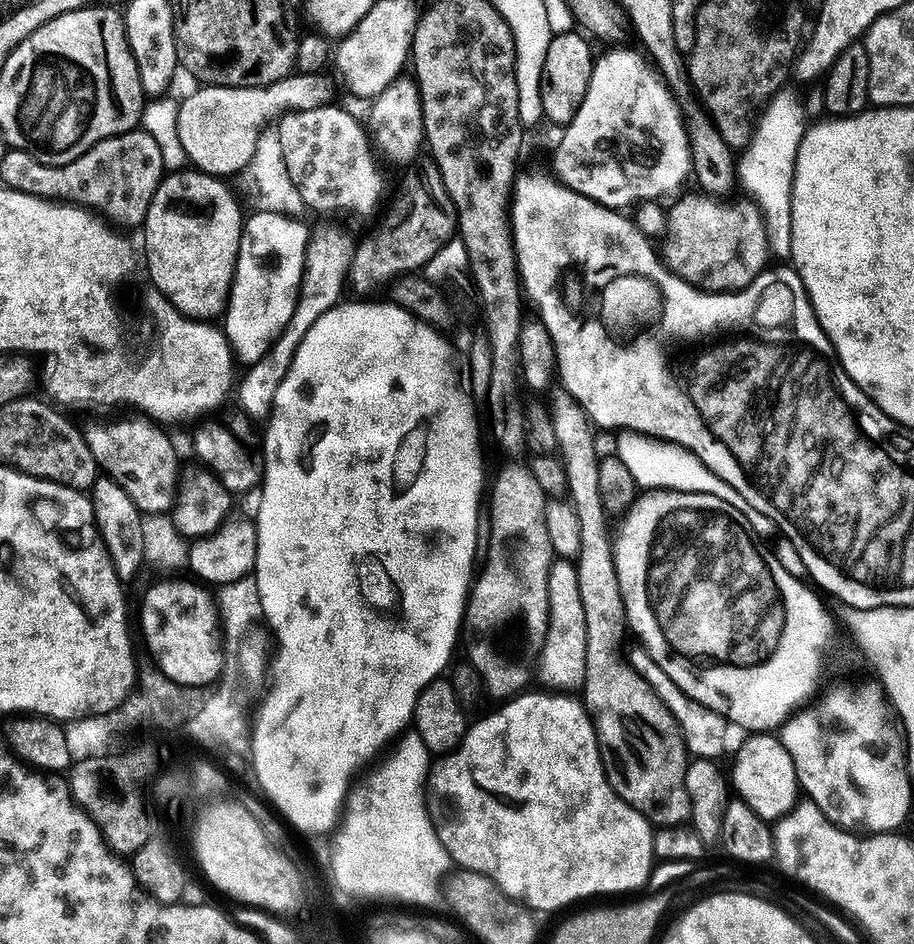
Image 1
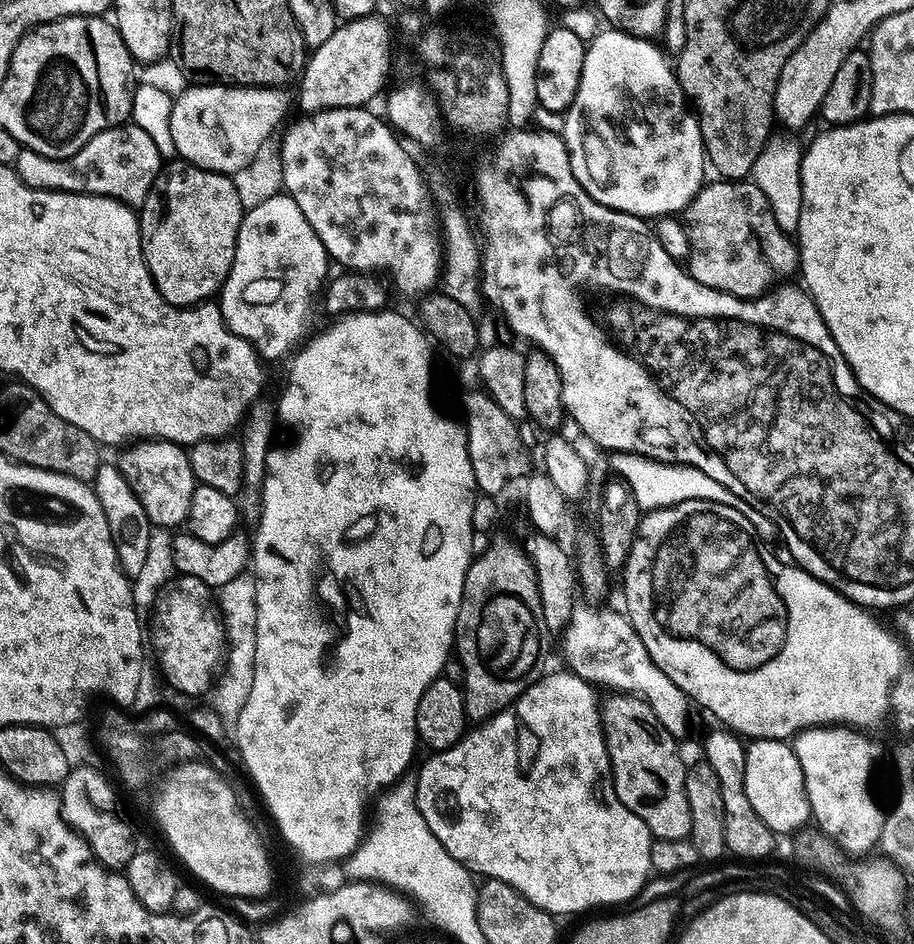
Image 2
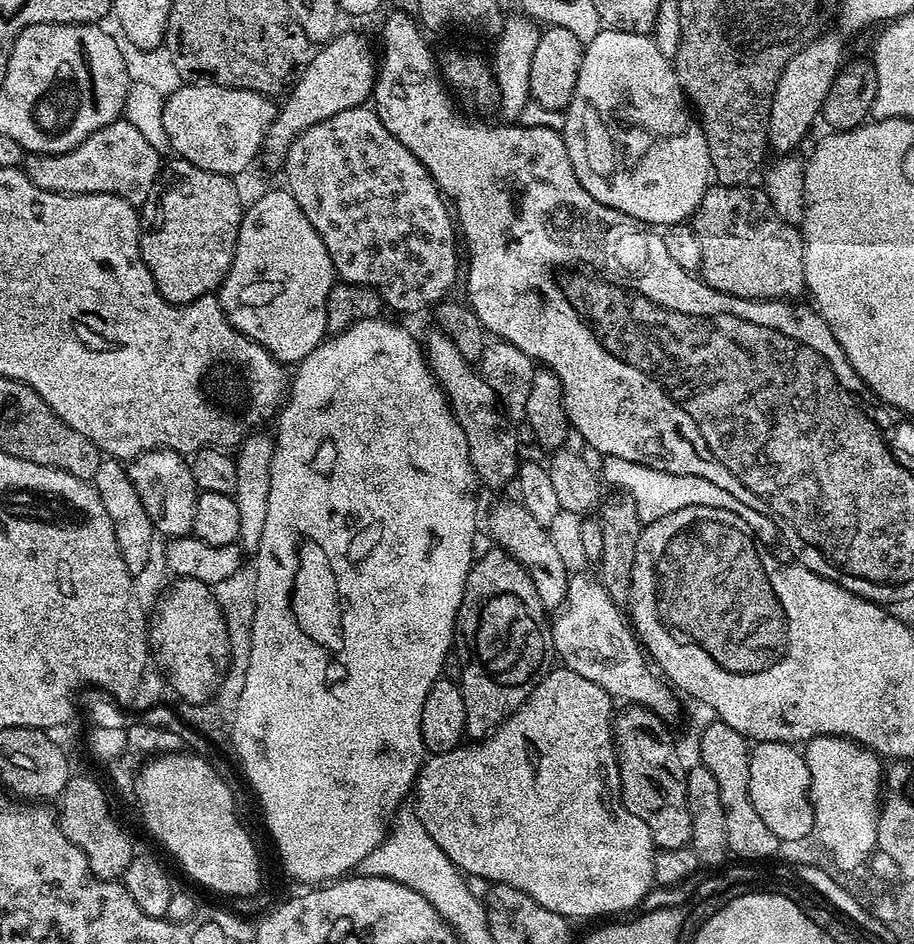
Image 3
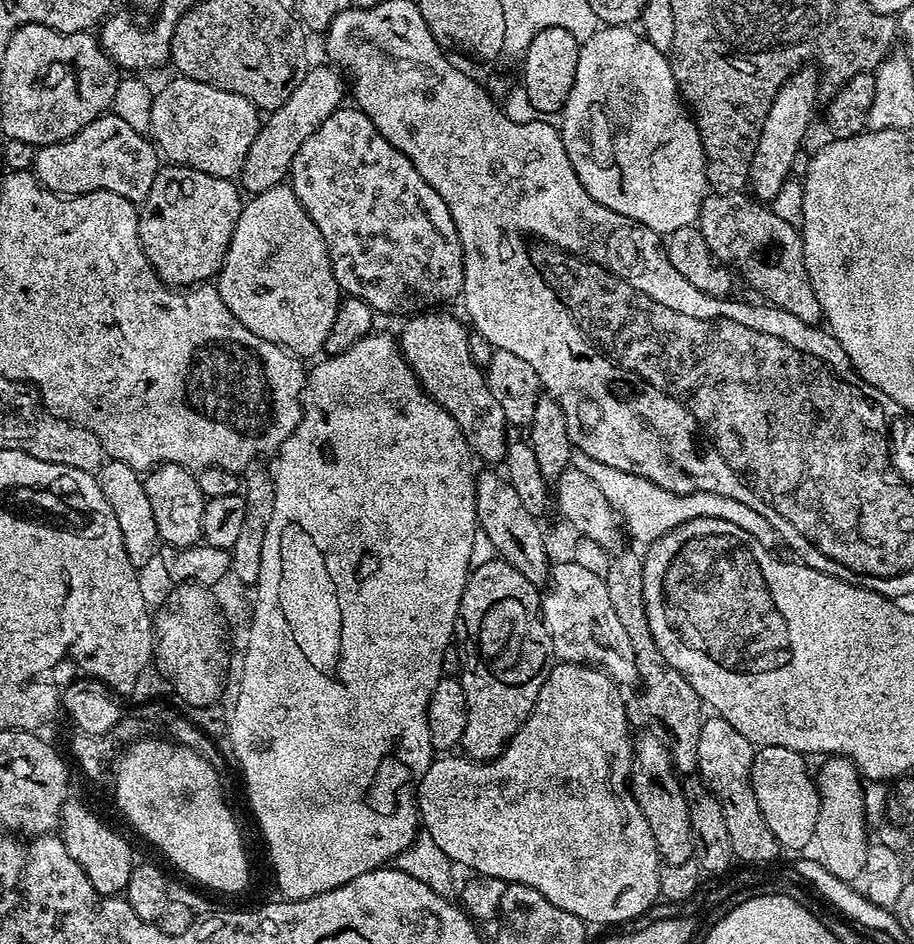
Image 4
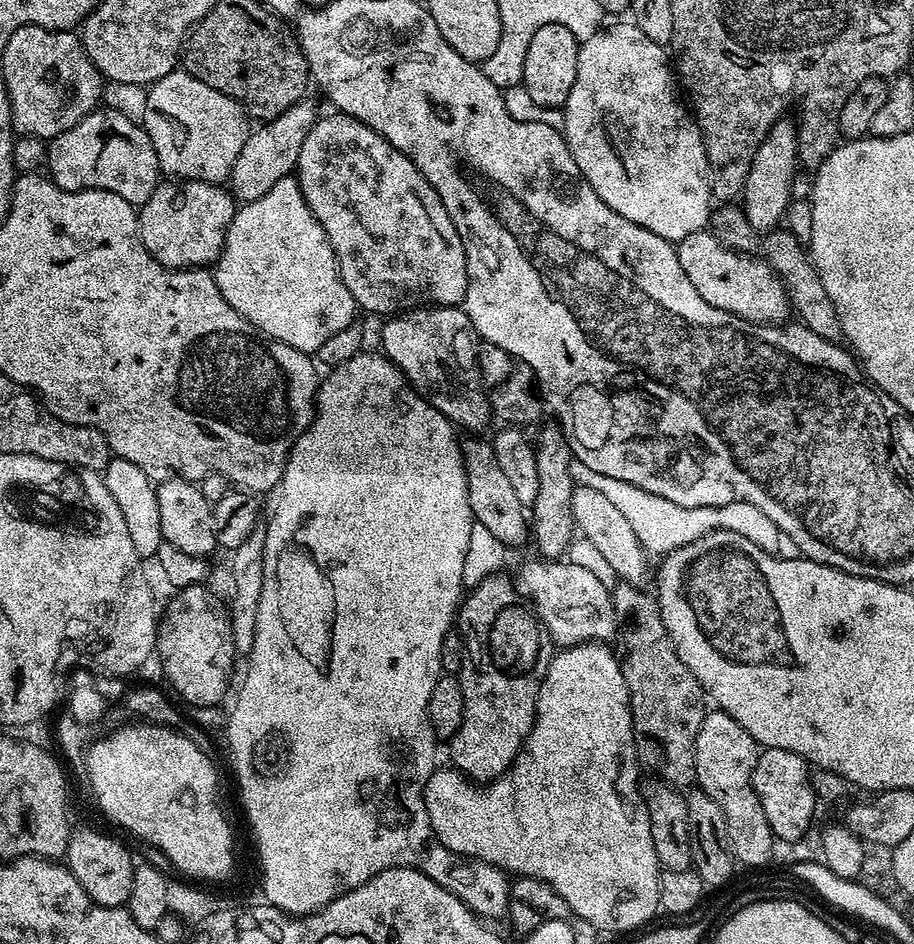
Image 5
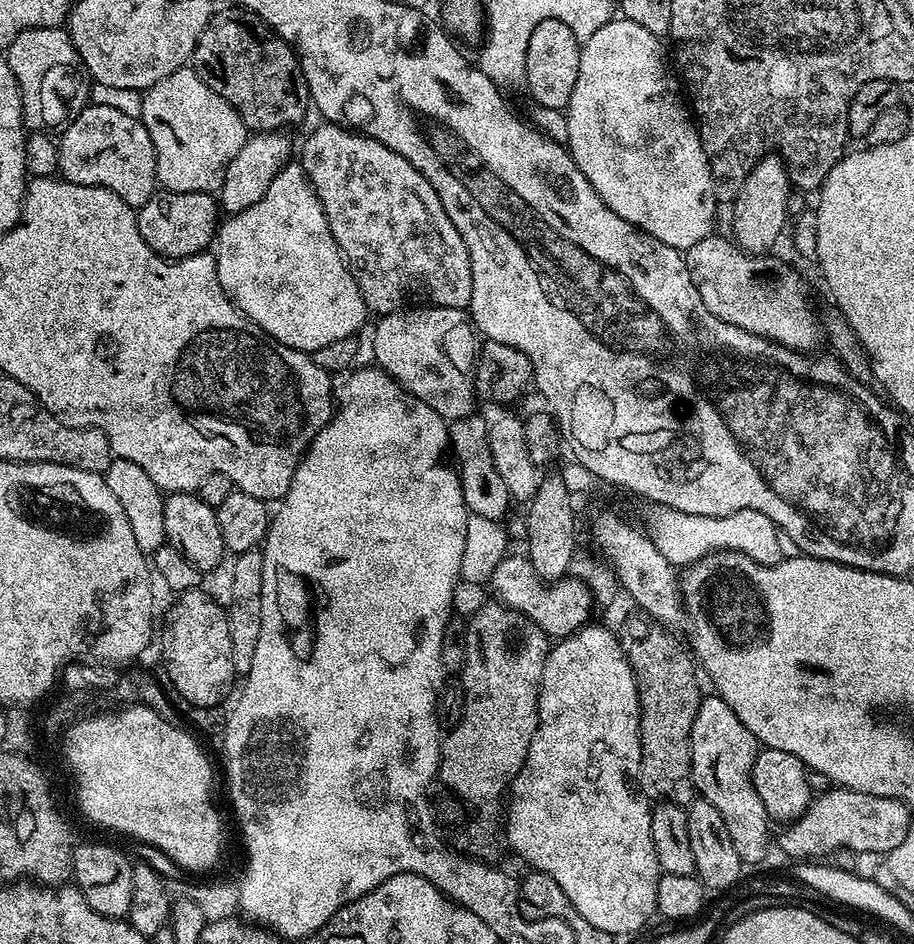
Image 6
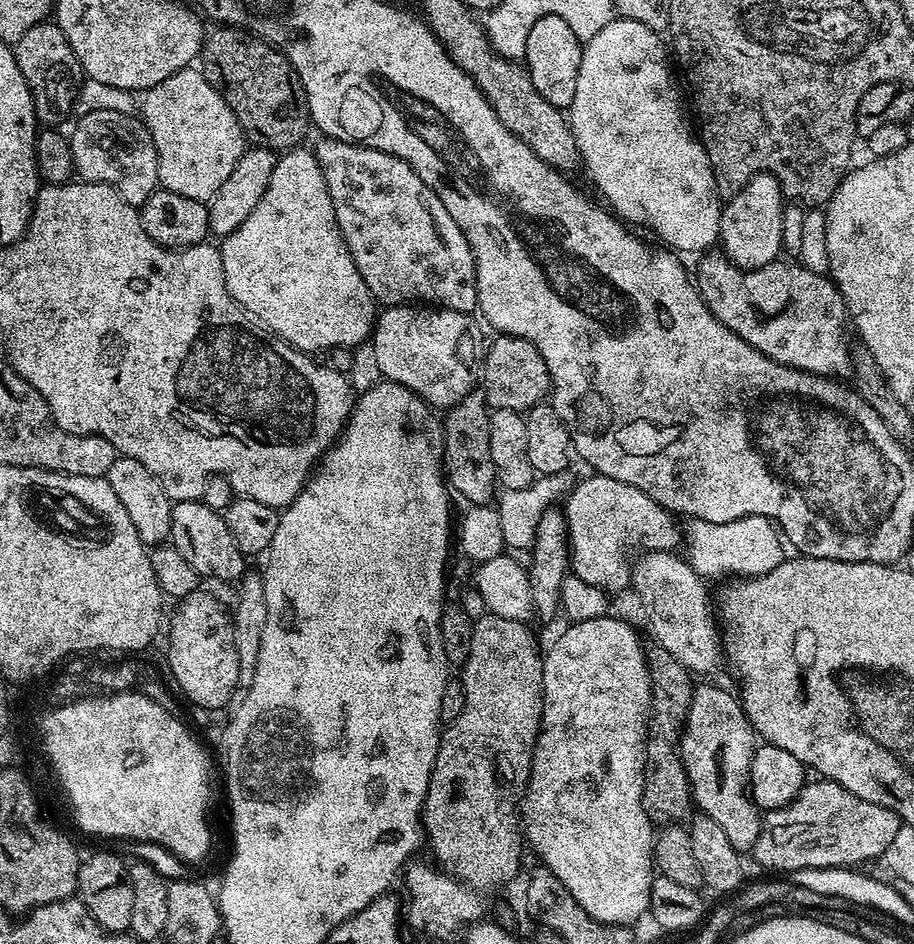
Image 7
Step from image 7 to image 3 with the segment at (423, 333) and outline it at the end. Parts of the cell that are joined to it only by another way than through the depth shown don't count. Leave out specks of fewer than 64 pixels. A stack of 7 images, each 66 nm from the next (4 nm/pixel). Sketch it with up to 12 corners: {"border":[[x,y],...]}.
{"border":[[444,332],[428,367],[490,488],[517,477],[518,438],[485,379]]}

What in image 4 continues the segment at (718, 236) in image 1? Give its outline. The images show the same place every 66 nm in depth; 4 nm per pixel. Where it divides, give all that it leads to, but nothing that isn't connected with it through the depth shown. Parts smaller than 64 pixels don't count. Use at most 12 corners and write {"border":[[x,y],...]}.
{"border":[[743,191],[705,195],[717,261],[821,323],[800,228]]}

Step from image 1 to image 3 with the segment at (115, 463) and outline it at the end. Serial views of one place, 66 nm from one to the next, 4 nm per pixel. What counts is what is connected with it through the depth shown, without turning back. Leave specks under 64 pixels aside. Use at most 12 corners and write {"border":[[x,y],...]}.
{"border":[[155,448],[126,467],[153,529],[189,535],[198,495],[189,461]]}

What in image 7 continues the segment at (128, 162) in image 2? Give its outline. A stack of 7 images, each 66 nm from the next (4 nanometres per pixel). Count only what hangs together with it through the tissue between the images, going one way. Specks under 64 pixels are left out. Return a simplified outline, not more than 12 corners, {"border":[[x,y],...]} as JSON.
{"border":[[94,110],[70,132],[81,181],[126,202],[158,191],[143,119]]}

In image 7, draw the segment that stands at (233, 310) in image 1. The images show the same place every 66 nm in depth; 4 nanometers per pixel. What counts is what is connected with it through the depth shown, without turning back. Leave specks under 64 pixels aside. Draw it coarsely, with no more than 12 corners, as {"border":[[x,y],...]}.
{"border":[[315,151],[277,159],[218,247],[228,292],[305,354],[378,305]]}

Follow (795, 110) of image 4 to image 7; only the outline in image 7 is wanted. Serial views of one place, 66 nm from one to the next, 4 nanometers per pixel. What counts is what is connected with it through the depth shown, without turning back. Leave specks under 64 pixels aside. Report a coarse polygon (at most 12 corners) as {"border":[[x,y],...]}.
{"border":[[758,172],[720,209],[719,247],[739,268],[781,255],[779,182]]}

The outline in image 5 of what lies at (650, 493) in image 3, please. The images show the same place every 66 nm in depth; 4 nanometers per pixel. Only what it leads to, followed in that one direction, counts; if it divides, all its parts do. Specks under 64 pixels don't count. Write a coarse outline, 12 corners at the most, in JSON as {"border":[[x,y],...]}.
{"border":[[575,458],[577,488],[599,490],[644,551],[663,558],[715,528],[776,554],[778,526],[758,506],[677,506]]}

